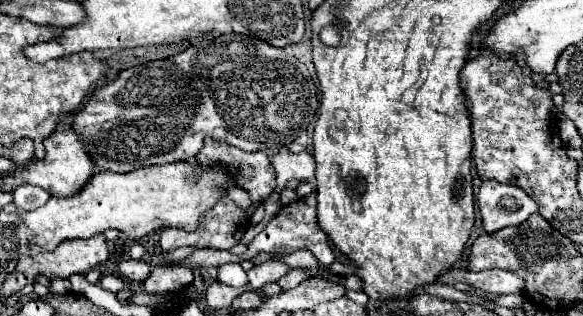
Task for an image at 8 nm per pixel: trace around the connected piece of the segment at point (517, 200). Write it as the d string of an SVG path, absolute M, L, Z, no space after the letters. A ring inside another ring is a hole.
M483 181L477 193L477 201L483 229L487 233L519 225L537 211L535 201L531 201L523 189L499 181Z

